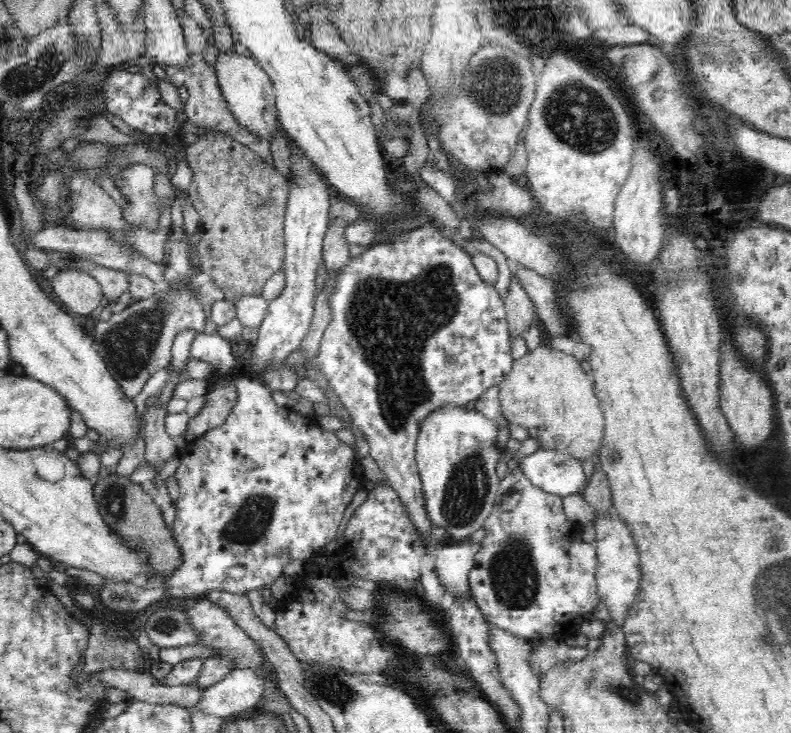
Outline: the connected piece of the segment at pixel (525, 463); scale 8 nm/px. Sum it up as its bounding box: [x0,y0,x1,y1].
[519,449,588,496]

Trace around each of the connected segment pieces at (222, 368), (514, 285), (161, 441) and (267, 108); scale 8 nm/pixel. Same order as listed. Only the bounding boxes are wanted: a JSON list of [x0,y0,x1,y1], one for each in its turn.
[[190,333,236,374],[505,273,536,339],[144,402,176,473],[216,47,279,138]]

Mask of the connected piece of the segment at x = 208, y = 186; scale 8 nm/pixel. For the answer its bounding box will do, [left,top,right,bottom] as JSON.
[186,129,288,308]

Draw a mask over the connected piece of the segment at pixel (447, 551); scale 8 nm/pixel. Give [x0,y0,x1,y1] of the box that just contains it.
[413,523,479,602]

